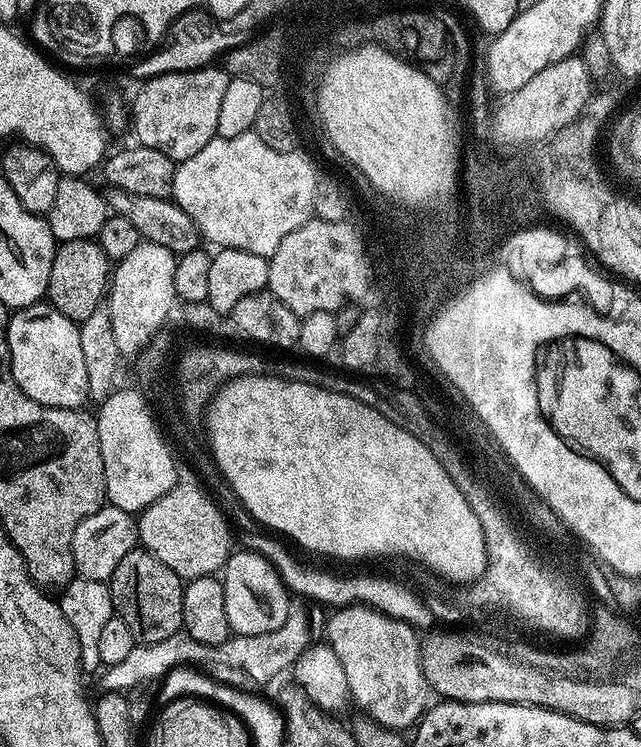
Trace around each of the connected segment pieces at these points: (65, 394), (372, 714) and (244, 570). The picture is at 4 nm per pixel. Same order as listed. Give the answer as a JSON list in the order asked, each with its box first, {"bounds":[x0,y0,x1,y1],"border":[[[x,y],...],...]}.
[{"bounds":[8,302,89,408],"border":[[[47,302],[15,309],[8,318],[8,370],[12,381],[34,402],[51,408],[80,408],[89,397],[88,378],[77,321],[70,320]]]},{"bounds":[324,606,430,729],"border":[[[344,606],[333,612],[336,613],[329,618],[324,628],[328,635],[326,643],[342,664],[351,703],[356,703],[369,716],[367,719],[371,723],[384,729],[411,729],[426,711],[430,689],[424,678],[424,668],[420,665],[421,645],[418,640],[416,644],[415,636],[407,628],[409,625],[366,606]]]},{"bounds":[222,550,290,635],"border":[[[249,550],[233,551],[222,569],[222,579],[226,598],[226,622],[235,635],[270,634],[270,630],[278,630],[278,626],[288,621],[290,592],[272,565],[259,553]]]}]

